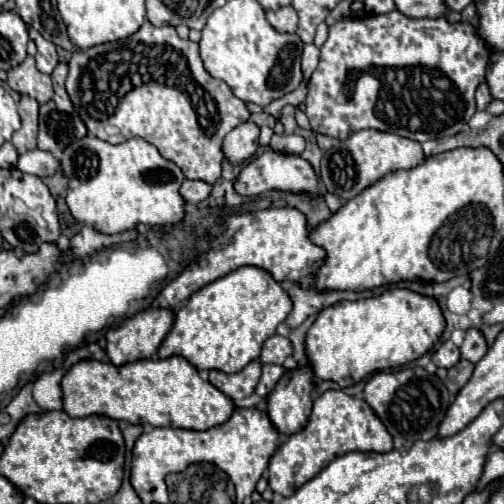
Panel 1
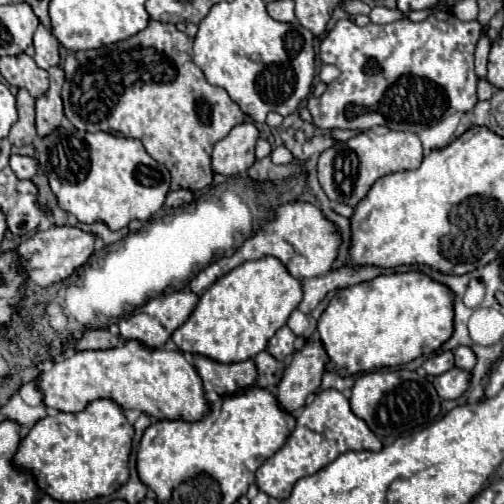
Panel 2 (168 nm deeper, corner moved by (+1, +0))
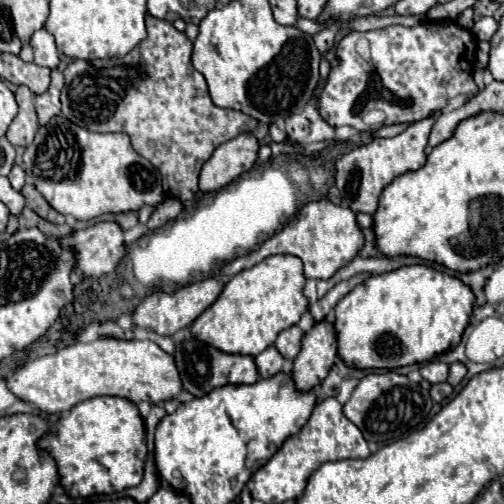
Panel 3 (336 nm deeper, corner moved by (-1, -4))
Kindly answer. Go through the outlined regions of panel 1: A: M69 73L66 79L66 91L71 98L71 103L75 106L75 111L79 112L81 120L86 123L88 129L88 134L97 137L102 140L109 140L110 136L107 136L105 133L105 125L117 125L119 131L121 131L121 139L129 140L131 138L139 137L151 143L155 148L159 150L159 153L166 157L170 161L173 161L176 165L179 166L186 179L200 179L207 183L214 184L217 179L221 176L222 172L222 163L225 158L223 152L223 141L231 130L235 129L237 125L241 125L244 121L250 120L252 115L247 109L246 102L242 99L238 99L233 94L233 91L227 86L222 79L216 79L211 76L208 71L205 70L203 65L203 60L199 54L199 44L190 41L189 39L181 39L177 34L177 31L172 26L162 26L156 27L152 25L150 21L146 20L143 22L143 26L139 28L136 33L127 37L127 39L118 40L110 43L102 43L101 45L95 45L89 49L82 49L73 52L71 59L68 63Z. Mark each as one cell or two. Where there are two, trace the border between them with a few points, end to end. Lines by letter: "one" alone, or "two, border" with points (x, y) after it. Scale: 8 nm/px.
A: one

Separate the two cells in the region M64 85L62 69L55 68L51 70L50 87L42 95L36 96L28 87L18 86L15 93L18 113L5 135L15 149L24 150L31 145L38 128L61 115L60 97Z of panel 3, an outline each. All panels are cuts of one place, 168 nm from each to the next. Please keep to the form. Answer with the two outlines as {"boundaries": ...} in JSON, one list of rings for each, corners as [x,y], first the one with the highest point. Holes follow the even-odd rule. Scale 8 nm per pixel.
{"boundaries":[[[[62,69],[51,70],[50,87],[44,94],[36,96],[35,110],[40,126],[43,126],[53,117],[61,115],[61,92],[65,85],[65,78]]],[[[18,86],[17,89],[15,100],[18,105],[18,113],[8,127],[5,137],[15,149],[24,150],[31,145],[41,126],[35,110],[36,94],[25,86]]]]}

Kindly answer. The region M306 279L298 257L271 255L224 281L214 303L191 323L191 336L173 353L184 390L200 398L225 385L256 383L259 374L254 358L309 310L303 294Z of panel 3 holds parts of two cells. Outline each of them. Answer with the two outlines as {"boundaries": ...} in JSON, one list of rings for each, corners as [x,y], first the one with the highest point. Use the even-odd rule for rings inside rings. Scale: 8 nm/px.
{"boundaries":[[[[271,255],[254,267],[240,271],[224,281],[222,292],[214,303],[191,323],[191,336],[205,345],[210,345],[231,355],[247,355],[256,358],[264,349],[276,342],[278,335],[300,322],[303,313],[309,310],[309,301],[303,294],[307,277],[303,264],[294,255]]],[[[192,336],[176,347],[173,358],[176,361],[184,390],[194,395],[195,398],[204,397],[212,393],[214,389],[220,389],[225,385],[251,384],[259,380],[254,358],[247,355],[223,353],[215,347],[197,341]]]]}

